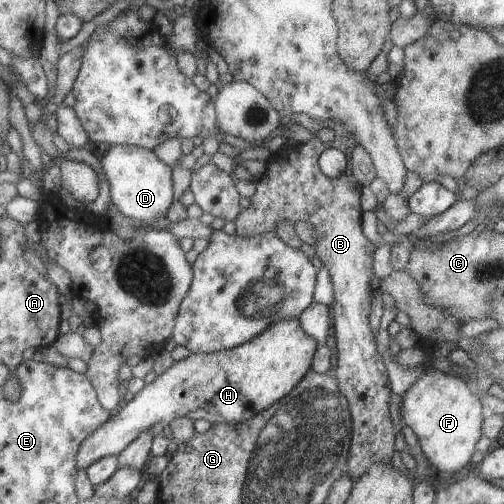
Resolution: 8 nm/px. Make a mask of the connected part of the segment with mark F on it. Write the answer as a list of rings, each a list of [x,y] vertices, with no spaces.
[[[424,366],[423,373],[402,395],[402,422],[414,430],[422,452],[440,472],[463,474],[470,471],[470,458],[483,435],[482,425],[487,410],[470,383],[433,368]]]

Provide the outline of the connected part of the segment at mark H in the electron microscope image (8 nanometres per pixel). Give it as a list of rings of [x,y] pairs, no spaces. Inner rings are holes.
[[[294,317],[293,319],[282,319],[267,326],[252,340],[236,348],[208,354],[192,353],[190,357],[176,361],[163,374],[158,375],[153,382],[144,385],[130,402],[123,403],[119,412],[111,413],[108,422],[96,428],[87,439],[82,441],[75,456],[77,470],[88,468],[101,458],[118,456],[142,431],[157,422],[168,425],[178,417],[188,417],[191,421],[204,418],[211,424],[232,424],[254,418],[259,412],[284,399],[302,380],[302,377],[311,370],[311,362],[317,348],[317,340],[304,331],[299,320]]]

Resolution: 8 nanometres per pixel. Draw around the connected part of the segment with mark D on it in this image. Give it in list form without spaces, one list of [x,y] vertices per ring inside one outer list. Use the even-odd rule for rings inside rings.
[[[112,145],[101,159],[109,182],[111,201],[133,221],[158,220],[166,216],[172,204],[172,167],[160,160],[153,150],[136,145]]]

